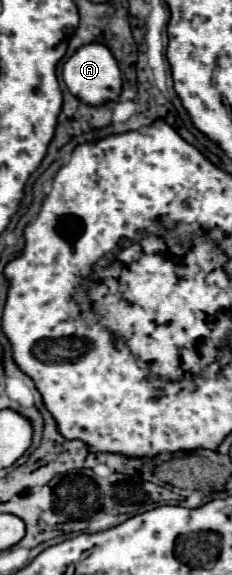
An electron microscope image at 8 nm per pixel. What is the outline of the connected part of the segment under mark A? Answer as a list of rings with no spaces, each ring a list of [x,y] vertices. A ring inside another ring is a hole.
[[[90,43],[80,47],[66,63],[64,63],[64,71],[62,71],[64,83],[70,89],[70,93],[80,99],[84,105],[104,105],[108,101],[116,101],[122,93],[122,73],[120,67],[116,63],[116,59],[112,57],[110,49],[102,43]]]

